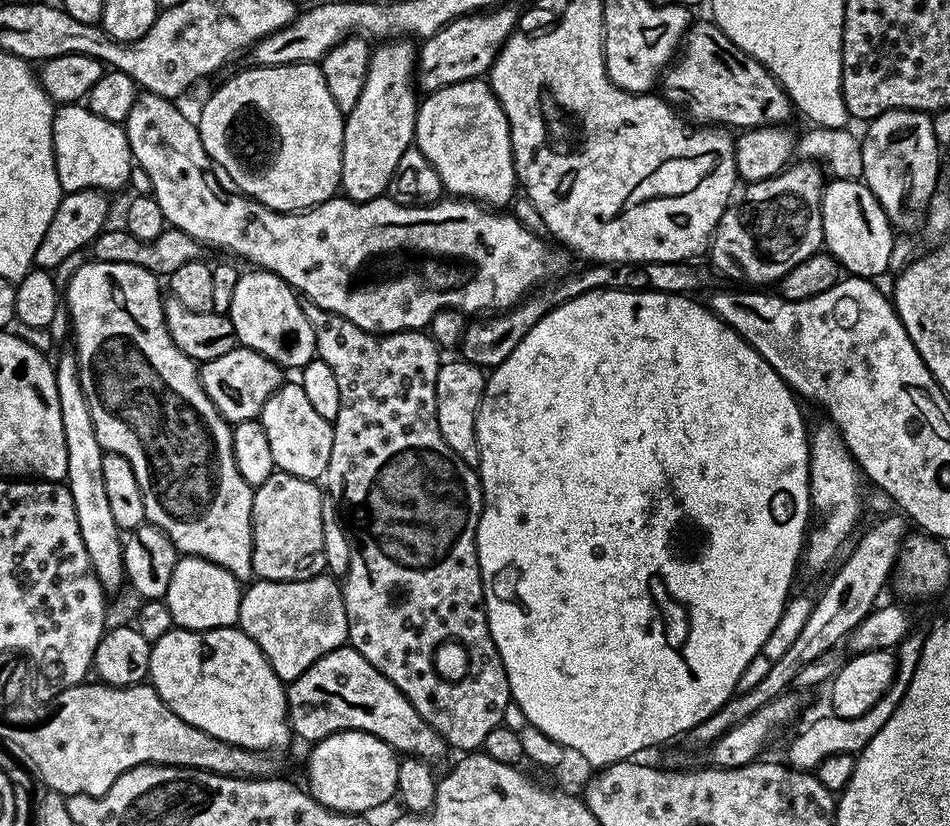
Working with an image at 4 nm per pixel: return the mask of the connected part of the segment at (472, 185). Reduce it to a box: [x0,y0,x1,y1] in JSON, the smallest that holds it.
[414,79,518,210]

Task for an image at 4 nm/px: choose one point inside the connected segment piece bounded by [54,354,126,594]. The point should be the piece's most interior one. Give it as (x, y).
(102, 537)

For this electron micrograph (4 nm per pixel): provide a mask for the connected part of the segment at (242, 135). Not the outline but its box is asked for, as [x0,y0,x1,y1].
[198,63,345,212]

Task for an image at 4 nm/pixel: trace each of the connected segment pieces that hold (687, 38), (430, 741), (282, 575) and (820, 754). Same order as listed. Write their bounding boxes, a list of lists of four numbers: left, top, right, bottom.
[[662,23,794,130],[287,646,446,762],[252,470,325,582],[787,635,923,772]]

